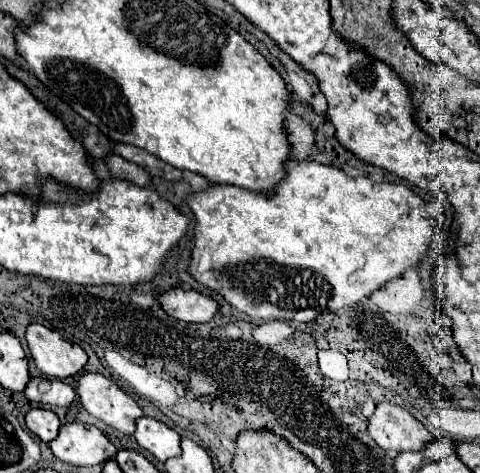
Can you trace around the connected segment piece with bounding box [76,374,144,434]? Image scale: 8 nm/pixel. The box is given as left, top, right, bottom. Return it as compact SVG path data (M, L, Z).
M82 374L76 392L80 396L80 404L92 416L122 434L134 434L136 420L144 416L136 400L128 396L112 378L102 374Z

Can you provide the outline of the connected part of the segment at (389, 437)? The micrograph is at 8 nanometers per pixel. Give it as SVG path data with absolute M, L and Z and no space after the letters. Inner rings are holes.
M380 402L368 420L368 434L386 452L424 450L432 434L410 412L400 406Z

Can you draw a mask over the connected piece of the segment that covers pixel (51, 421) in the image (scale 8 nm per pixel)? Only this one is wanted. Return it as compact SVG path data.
M34 408L26 414L26 426L28 430L38 436L44 442L50 442L52 438L56 438L58 428L60 428L60 420L52 410L44 410L44 408Z

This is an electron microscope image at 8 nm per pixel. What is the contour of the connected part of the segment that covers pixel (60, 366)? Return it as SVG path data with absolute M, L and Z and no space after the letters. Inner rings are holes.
M30 324L26 330L26 340L38 370L46 378L64 380L74 376L88 360L86 352L78 344L66 342L58 332L42 324Z

